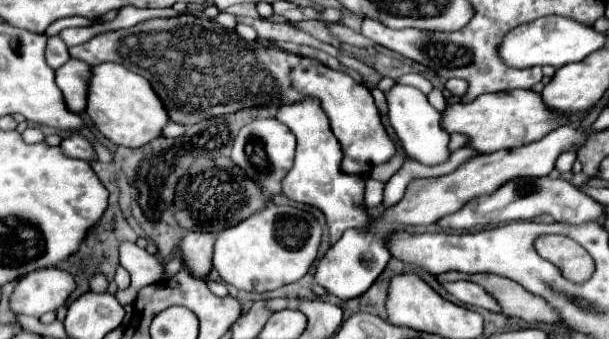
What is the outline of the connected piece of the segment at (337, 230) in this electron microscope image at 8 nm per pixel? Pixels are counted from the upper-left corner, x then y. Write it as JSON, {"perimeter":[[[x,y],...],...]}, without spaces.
{"perimeter":[[[304,97],[302,101],[278,107],[276,119],[284,123],[298,141],[292,169],[282,179],[282,191],[288,199],[304,205],[318,207],[326,215],[330,229],[330,241],[338,241],[346,229],[362,229],[370,221],[364,209],[364,179],[356,175],[344,175],[340,169],[342,147],[334,137],[324,109],[316,97]]]}

